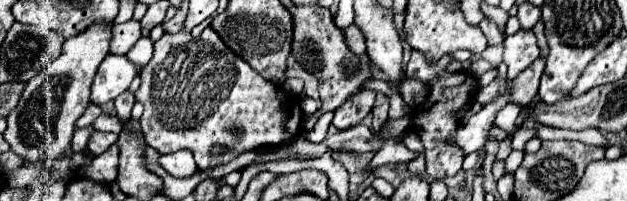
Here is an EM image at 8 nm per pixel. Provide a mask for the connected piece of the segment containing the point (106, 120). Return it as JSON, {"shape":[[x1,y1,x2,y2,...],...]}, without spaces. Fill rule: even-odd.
{"shape":[[102,115,96,123,94,123,94,127,98,129,98,131,114,131,114,133,120,133,120,129,122,129,122,123,120,123,120,119,116,117,116,115]]}

